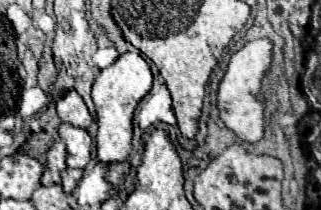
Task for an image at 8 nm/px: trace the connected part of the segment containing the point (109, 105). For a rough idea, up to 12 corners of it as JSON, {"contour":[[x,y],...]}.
{"contour":[[138,50],[100,70],[92,86],[98,160],[132,150],[132,116],[152,88]]}

